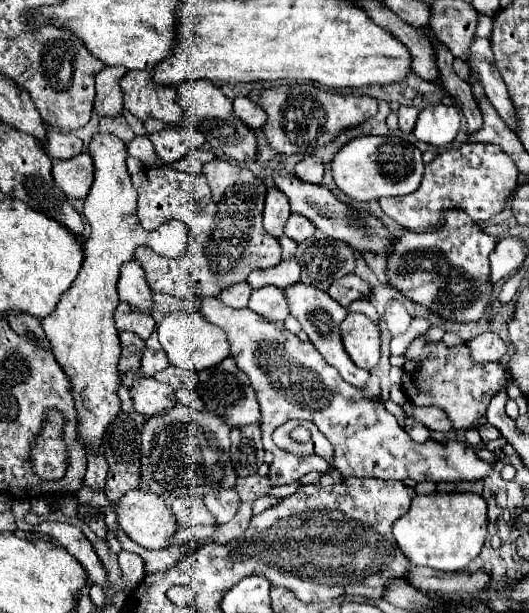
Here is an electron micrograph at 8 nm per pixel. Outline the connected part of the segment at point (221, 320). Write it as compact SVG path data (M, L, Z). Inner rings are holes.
M201 297L201 313L203 317L221 327L227 335L227 341L231 345L231 357L235 359L237 367L249 377L251 387L257 393L259 405L261 405L261 431L263 431L263 447L265 451L273 453L275 443L271 441L271 433L277 425L283 425L289 419L307 419L319 427L319 431L331 441L335 449L335 461L333 467L343 475L343 477L367 477L367 479L393 479L393 481L403 481L403 479L413 479L417 483L421 481L479 481L485 479L491 471L493 465L479 459L473 451L473 447L449 441L447 443L437 443L437 441L427 441L427 443L413 443L413 439L403 431L403 427L397 423L397 419L385 409L381 401L381 389L379 389L379 379L373 375L371 383L363 389L351 387L351 383L343 381L339 377L339 371L335 367L329 367L323 357L317 353L317 349L309 341L301 341L297 335L289 333L281 321L267 321L265 317L257 315L249 307L245 309L233 309L223 303L219 303L217 297Z

